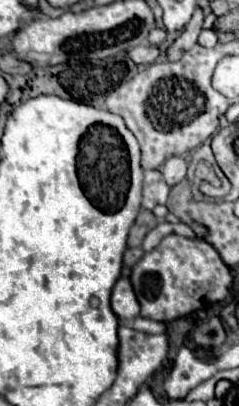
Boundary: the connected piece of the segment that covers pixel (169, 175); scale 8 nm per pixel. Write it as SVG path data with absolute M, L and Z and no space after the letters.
M170 157L170 159L160 167L160 171L162 171L162 175L164 175L164 179L166 179L166 183L168 183L170 187L186 179L186 169L188 169L188 163L186 163L182 157Z

